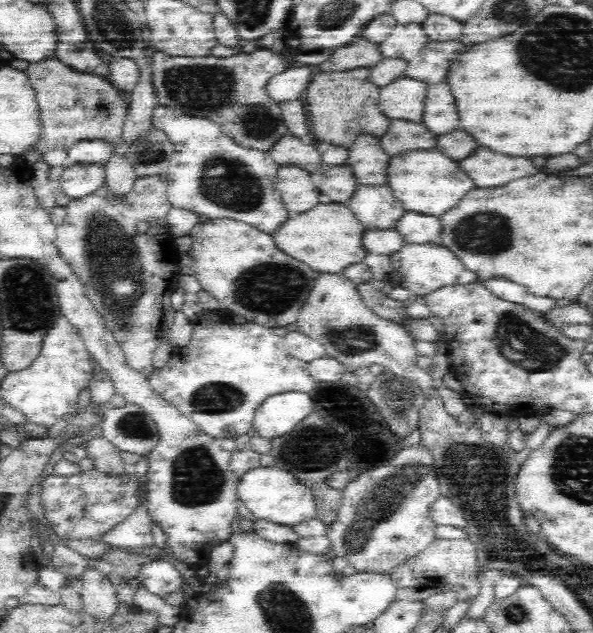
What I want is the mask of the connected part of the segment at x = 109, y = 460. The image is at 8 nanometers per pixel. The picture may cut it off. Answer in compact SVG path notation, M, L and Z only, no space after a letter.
M102 435L91 437L83 443L87 455L95 469L109 475L119 475L123 473L125 465L119 451L110 441L107 441Z

